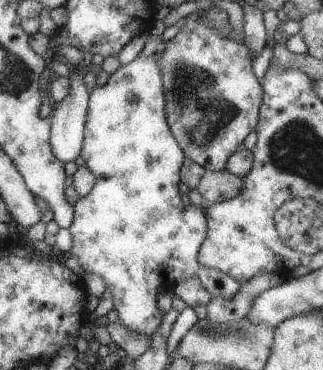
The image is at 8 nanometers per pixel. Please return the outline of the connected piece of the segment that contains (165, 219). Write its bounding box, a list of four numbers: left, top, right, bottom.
[69,57,241,336]

